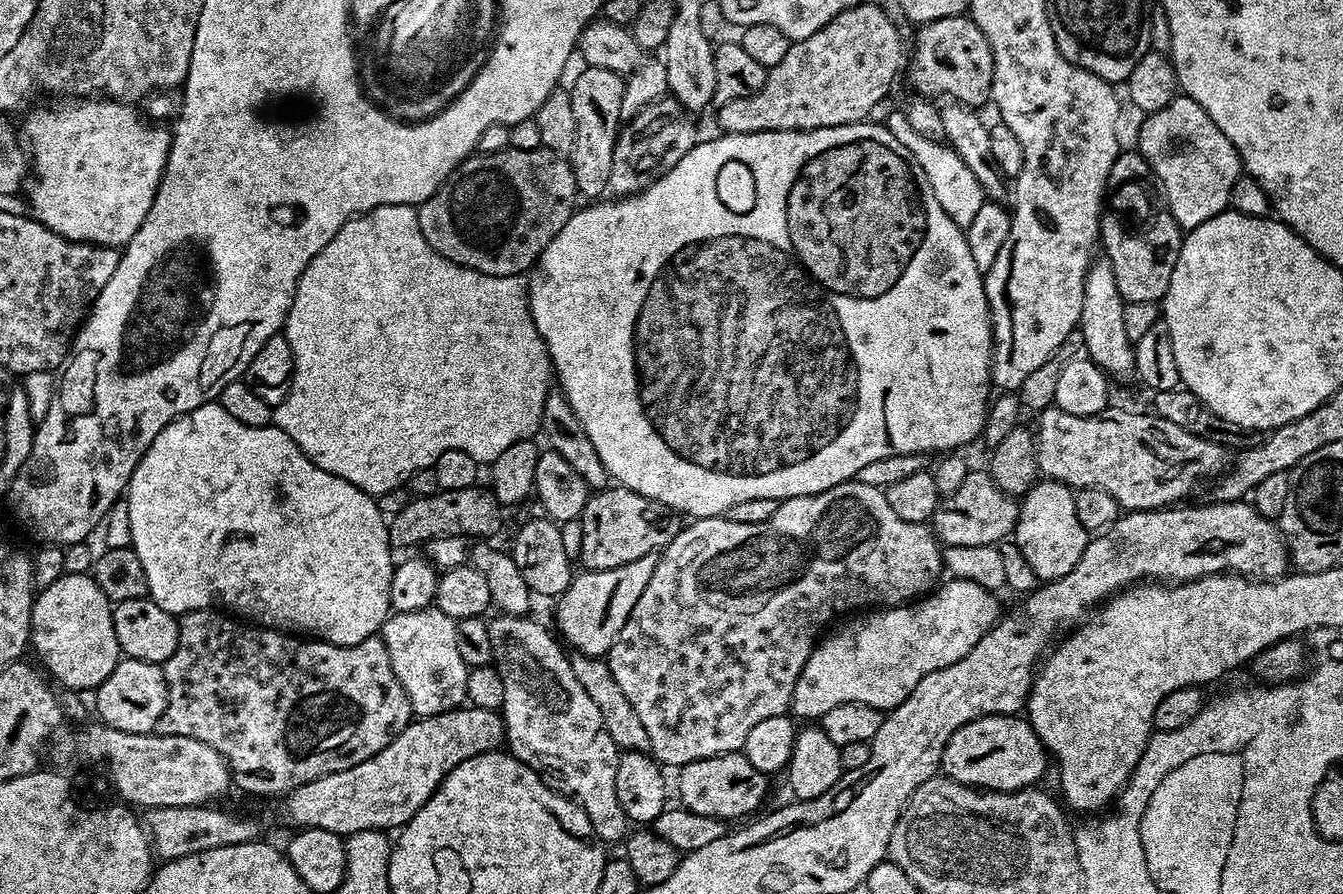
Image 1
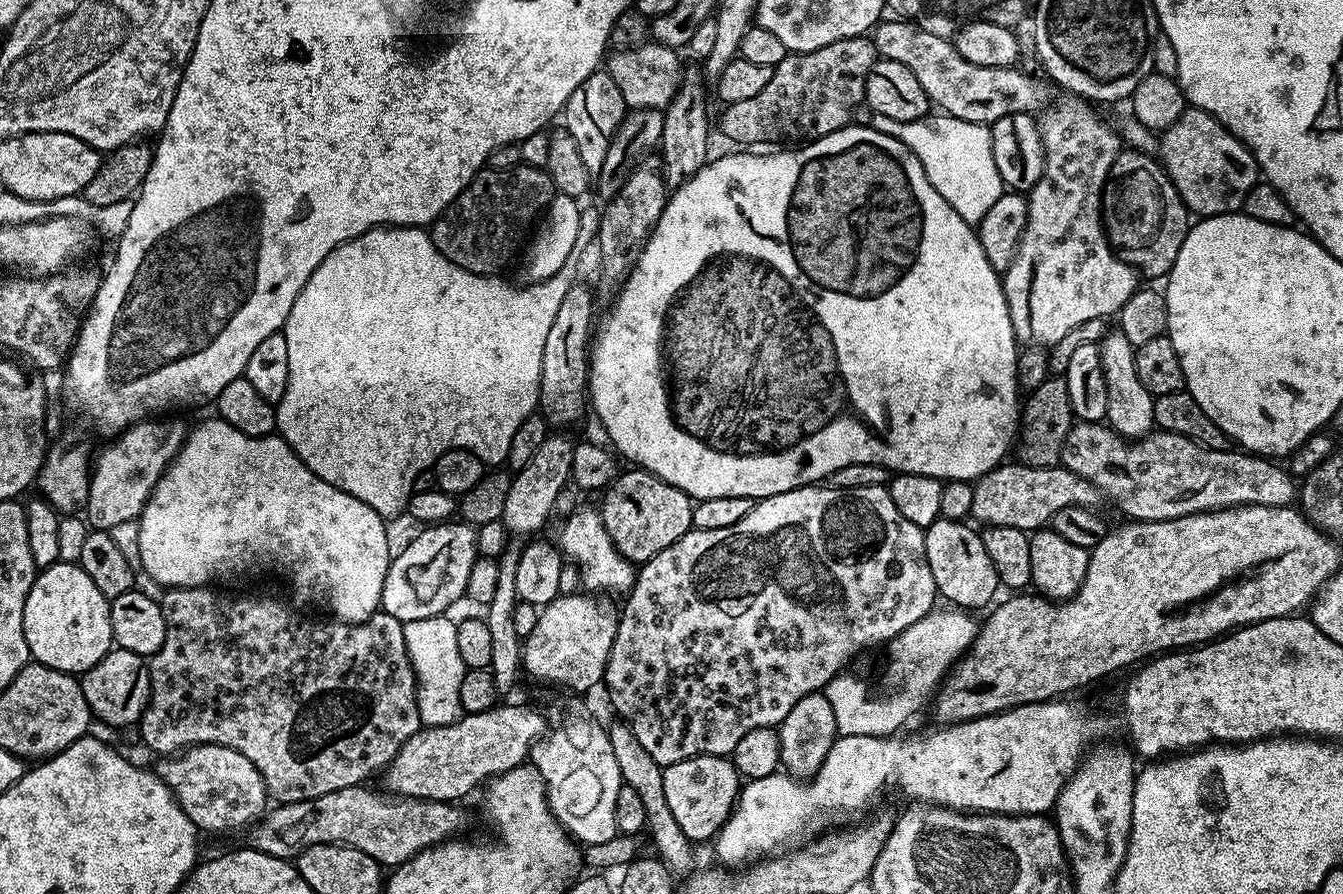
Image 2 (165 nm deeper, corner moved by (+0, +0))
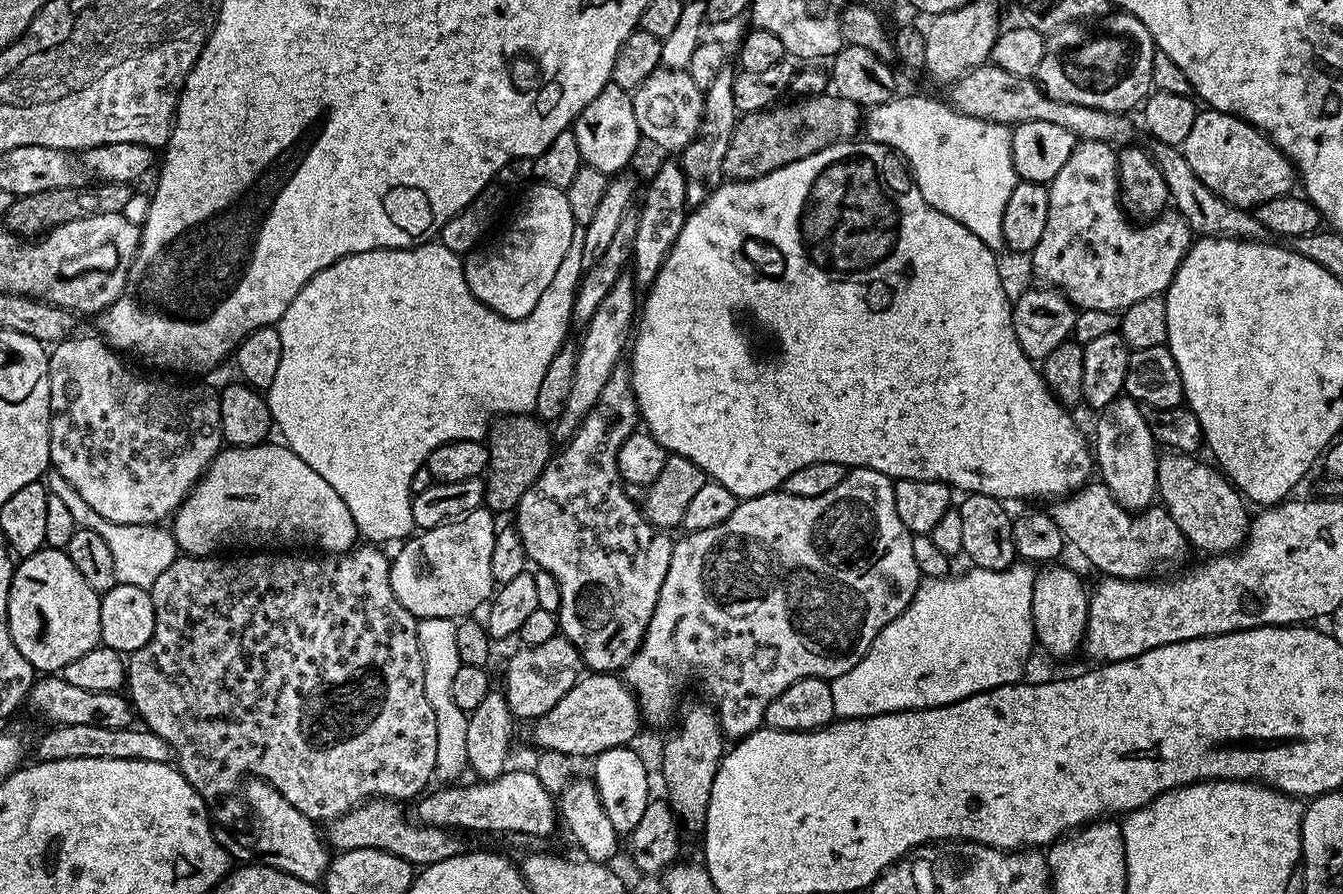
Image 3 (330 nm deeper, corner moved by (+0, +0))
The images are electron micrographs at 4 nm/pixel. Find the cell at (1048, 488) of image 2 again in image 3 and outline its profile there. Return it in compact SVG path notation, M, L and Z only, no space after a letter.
M1089 482L1084 487L1077 488L1075 492L1057 499L1053 504L1056 505L1050 508L1050 515L1054 518L1054 522L1058 522L1065 541L1071 547L1073 544L1098 571L1104 572L1100 574L1105 577L1117 576L1123 580L1143 580L1159 573L1156 572L1159 568L1174 563L1179 556L1184 556L1190 552L1188 540L1182 534L1182 530L1178 530L1174 518L1170 518L1170 514L1164 507L1153 506L1144 509L1139 514L1127 512L1112 497L1110 490L1103 482Z

